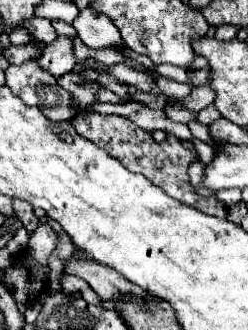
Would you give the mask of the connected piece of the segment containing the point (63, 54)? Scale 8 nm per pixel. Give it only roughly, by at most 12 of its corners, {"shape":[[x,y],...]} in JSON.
{"shape":[[57,37],[37,63],[53,77],[75,65],[71,39]]}

